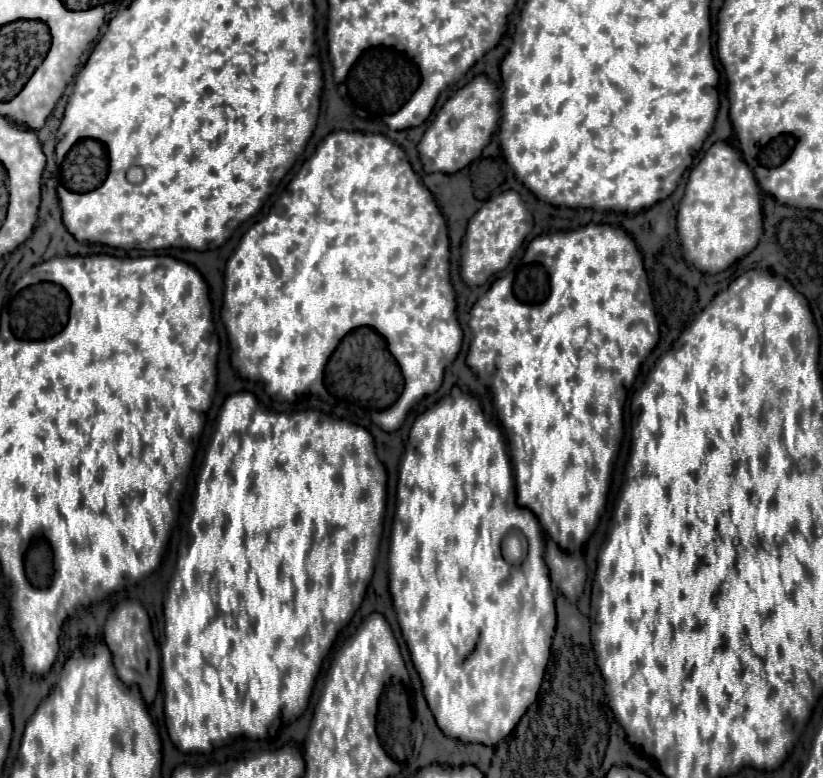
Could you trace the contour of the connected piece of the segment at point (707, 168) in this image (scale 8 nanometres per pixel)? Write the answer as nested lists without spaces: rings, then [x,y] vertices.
[[[714,142],[690,172],[678,210],[678,236],[684,258],[706,274],[726,270],[758,244],[762,236],[760,188],[734,142]]]

